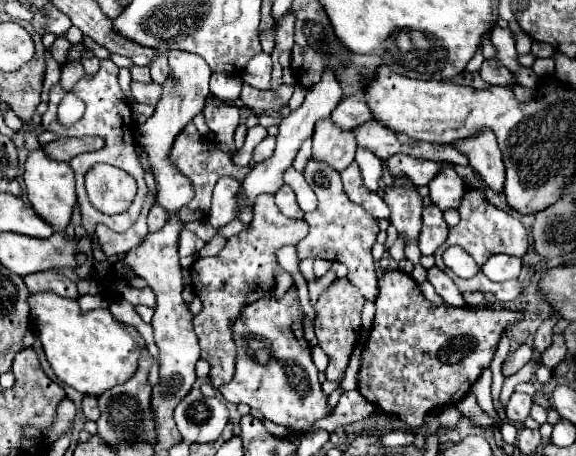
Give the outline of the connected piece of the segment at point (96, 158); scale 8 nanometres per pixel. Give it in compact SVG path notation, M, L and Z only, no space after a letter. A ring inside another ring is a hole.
M103 59L101 61L101 67L99 71L89 77L89 75L83 75L71 89L73 95L77 95L83 103L85 103L85 113L79 121L75 121L73 125L69 127L63 127L59 121L57 121L57 107L59 107L59 101L63 99L63 91L61 91L61 85L53 85L51 87L51 93L49 93L49 107L47 107L47 113L43 115L43 127L47 127L47 131L53 131L61 137L85 137L85 135L99 135L99 137L105 137L105 147L103 151L95 151L95 153L89 153L89 155L77 155L75 159L69 161L69 165L73 167L75 171L75 179L77 179L77 201L81 205L81 215L83 215L83 227L89 235L93 235L91 227L95 223L105 223L107 227L115 229L115 231L127 231L135 219L139 217L139 211L141 211L141 205L143 205L143 199L147 195L147 185L143 181L143 167L141 163L137 161L135 157L135 131L137 131L137 123L133 121L131 117L131 107L129 103L125 101L125 95L117 83L117 73L119 73L119 67L115 67L115 63L111 63L109 59ZM95 163L107 163L107 165L113 165L113 167L119 167L123 169L125 173L129 173L131 177L135 177L137 181L137 195L133 199L133 203L129 205L127 211L119 213L119 215L103 215L101 211L97 211L91 203L89 203L89 197L87 197L87 191L85 191L85 175L87 171L95 165Z

